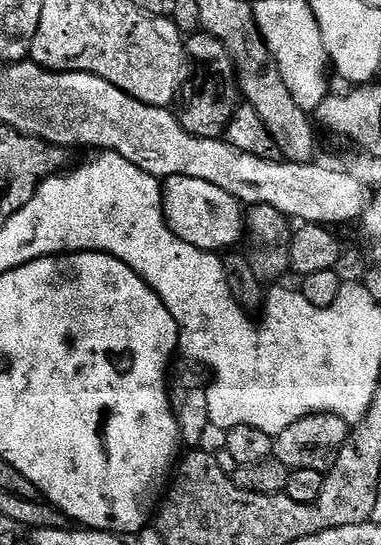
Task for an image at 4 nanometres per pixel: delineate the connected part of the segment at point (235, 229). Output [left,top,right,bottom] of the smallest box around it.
[162,176,244,253]

